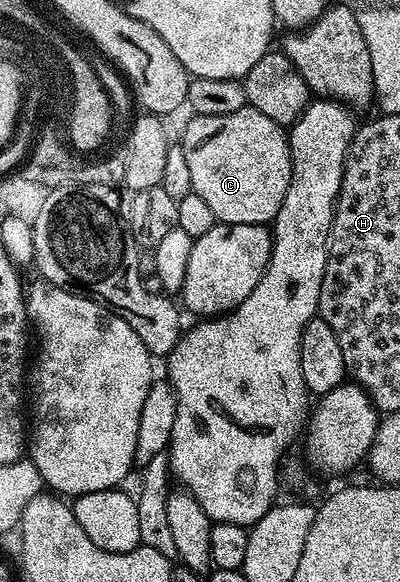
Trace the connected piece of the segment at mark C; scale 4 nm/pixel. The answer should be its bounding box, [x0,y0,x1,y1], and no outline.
[181,107,291,225]

